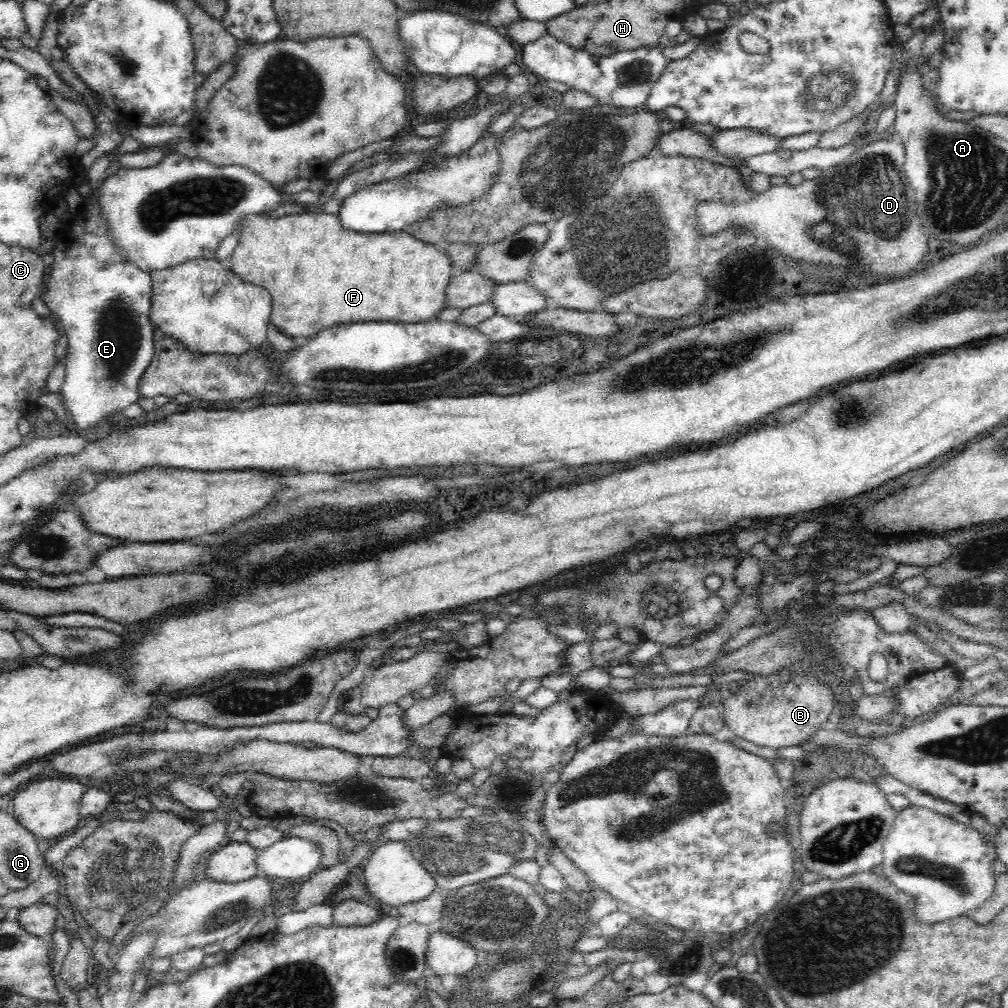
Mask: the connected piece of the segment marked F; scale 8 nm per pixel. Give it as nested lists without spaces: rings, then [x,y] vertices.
[[[298,213],[298,216],[284,216],[284,218],[264,218],[254,216],[254,220],[242,220],[240,226],[244,226],[238,248],[232,256],[232,271],[244,281],[252,283],[253,286],[264,288],[272,296],[272,308],[269,320],[289,337],[302,337],[304,334],[316,334],[320,326],[338,326],[348,322],[404,322],[406,324],[419,323],[435,319],[447,306],[446,287],[449,285],[452,275],[452,262],[444,247],[430,245],[408,234],[407,230],[396,233],[360,233],[352,230],[343,230],[338,220],[338,215]]]

